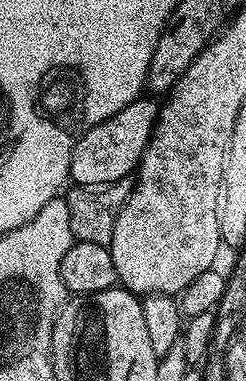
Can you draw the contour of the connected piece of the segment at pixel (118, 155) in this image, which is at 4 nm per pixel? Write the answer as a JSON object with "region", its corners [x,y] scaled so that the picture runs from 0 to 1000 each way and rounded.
{"region":[[[561,255],[533,265],[484,297],[467,297],[435,318],[386,328],[341,346],[301,373],[272,407],[272,459],[317,491],[407,496],[488,470],[528,467],[573,423],[573,404],[622,354],[622,331],[638,323],[642,273],[593,255]]]}

